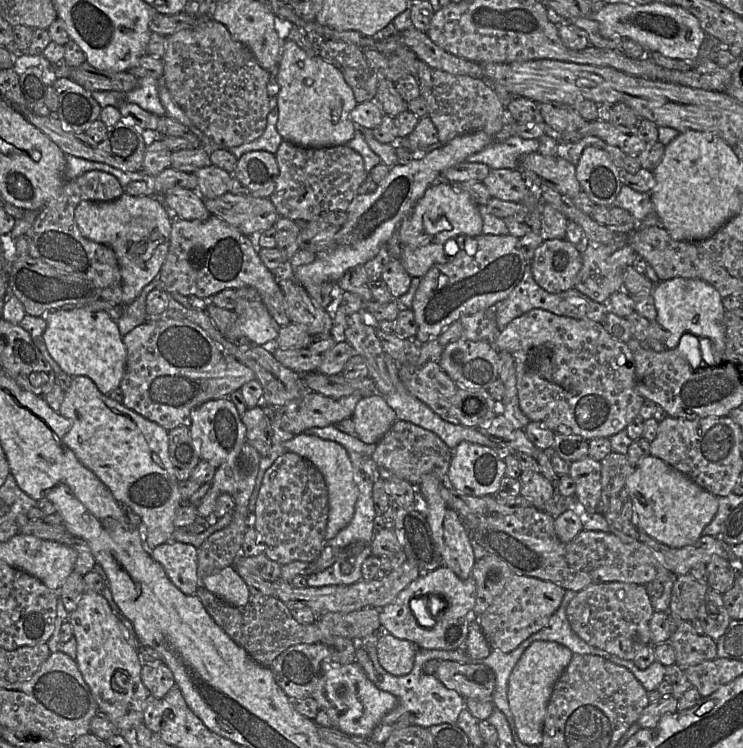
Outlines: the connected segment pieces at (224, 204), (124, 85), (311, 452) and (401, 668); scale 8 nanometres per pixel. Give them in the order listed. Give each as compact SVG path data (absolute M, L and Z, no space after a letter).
M227 192L217 198L203 198L203 202L212 215L248 237L274 227L280 217L270 199L250 194L237 196Z
M87 62L77 68L71 68L64 63L60 63L54 66L53 72L57 78L69 78L89 92L129 92L136 88L139 82L139 79L128 71L114 72L99 70Z
M300 433L284 442L287 452L293 452L310 461L323 475L329 500L328 522L325 538L330 540L351 521L359 490L347 450L337 442Z
M383 632L378 634L376 650L381 667L393 676L409 674L414 666L417 646Z

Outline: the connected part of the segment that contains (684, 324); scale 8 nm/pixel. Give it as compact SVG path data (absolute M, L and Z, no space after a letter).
M676 277L656 283L651 296L657 310L656 321L666 334L666 350L676 349L681 336L688 333L711 341L715 363L723 359L726 339L724 324L726 309L721 302L721 295L712 285L700 279Z

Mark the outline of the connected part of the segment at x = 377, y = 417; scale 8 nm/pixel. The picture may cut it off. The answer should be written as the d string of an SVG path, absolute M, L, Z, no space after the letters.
M379 393L363 396L351 419L357 438L366 444L376 444L397 420L396 413Z

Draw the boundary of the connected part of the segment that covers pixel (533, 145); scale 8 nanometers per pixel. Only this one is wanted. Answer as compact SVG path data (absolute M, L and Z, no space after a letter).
M511 136L494 141L482 151L465 159L467 163L482 163L490 170L517 169L519 161L525 155L538 150L538 139L524 139Z

